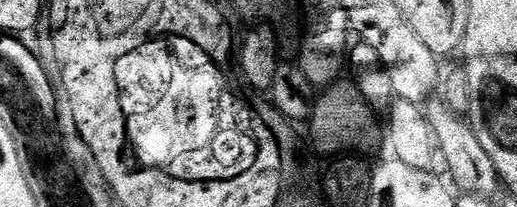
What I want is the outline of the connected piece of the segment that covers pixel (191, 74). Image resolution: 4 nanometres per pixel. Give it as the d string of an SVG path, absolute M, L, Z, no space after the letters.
M163 35L159 38L149 38L141 42L130 54L118 58L118 111L123 127L128 127L128 140L143 167L165 172L182 182L199 178L200 168L196 163L204 156L203 148L210 147L216 136L223 137L228 134L228 120L236 124L236 108L232 108L232 100L237 93L220 72L223 72L221 65L209 58L206 50L202 50L184 36Z

